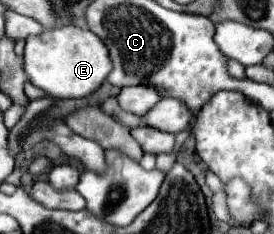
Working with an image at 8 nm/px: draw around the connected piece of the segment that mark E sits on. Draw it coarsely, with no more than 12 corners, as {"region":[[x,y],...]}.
{"region":[[62,25],[26,39],[24,71],[80,99],[112,71],[104,41]]}

